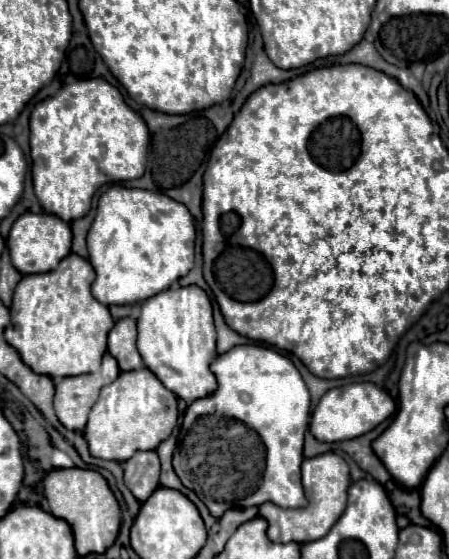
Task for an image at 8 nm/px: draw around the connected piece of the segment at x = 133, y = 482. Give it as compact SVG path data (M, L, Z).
M137 451L125 461L125 485L139 503L159 487L159 457L155 451Z

